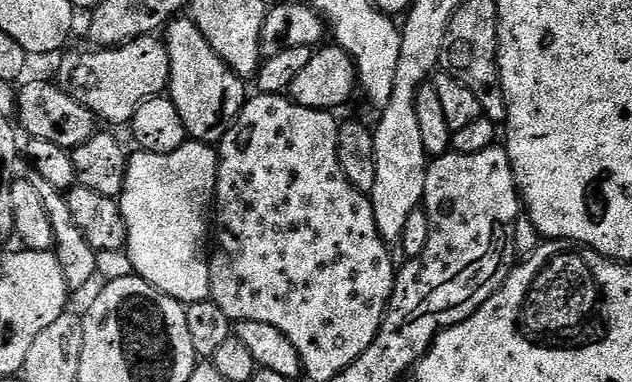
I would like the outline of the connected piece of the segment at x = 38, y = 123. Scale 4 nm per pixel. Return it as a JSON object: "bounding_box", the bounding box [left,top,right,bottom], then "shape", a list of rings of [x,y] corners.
{"bounding_box":[16,81,97,152],"shape":[[[55,81],[27,82],[23,83],[24,87],[19,87],[16,112],[19,129],[23,133],[25,130],[28,138],[50,140],[50,144],[58,144],[58,148],[71,152],[86,144],[86,140],[90,140],[90,136],[97,133],[96,115],[81,102],[74,100],[74,96],[65,87]]]}

